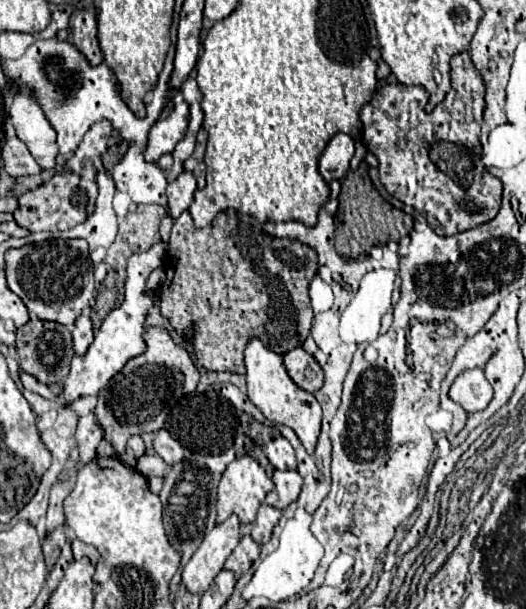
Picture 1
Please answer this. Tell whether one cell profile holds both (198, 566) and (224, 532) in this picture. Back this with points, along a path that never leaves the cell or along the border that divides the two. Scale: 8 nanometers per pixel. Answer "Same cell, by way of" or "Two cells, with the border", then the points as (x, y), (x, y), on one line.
Same cell, by way of (198, 559)

